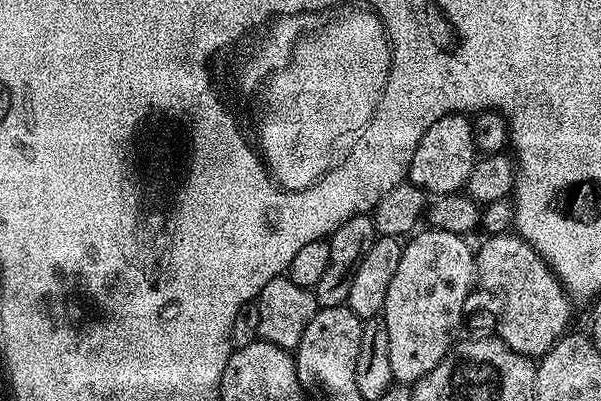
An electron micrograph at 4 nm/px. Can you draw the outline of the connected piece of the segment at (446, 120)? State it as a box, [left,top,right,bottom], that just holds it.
[407,113,479,197]

